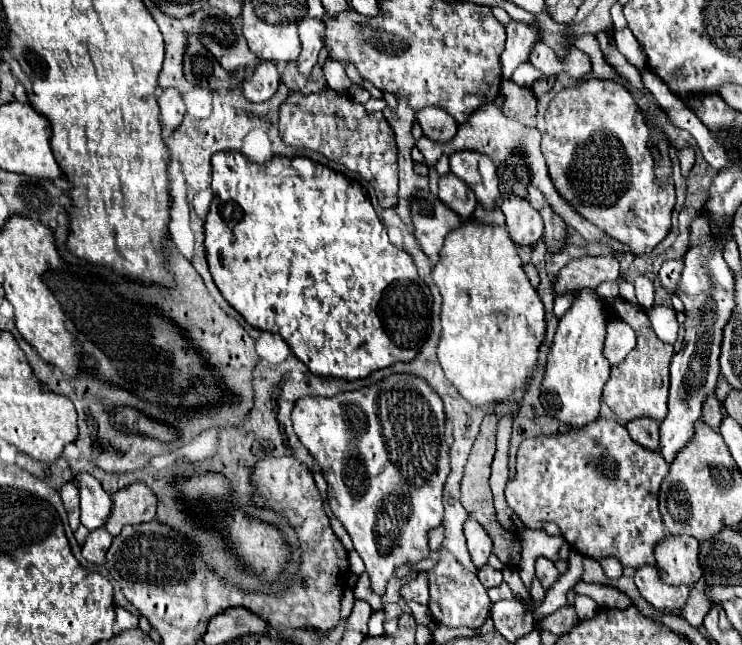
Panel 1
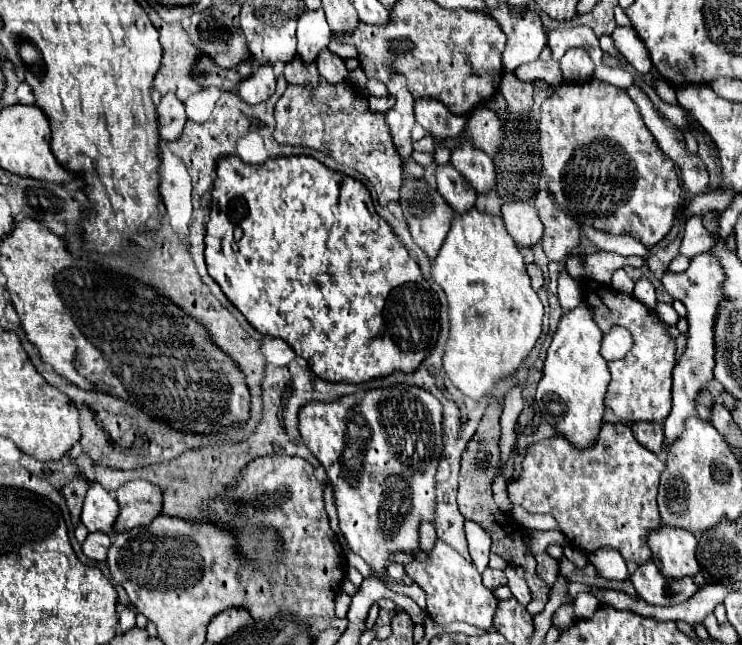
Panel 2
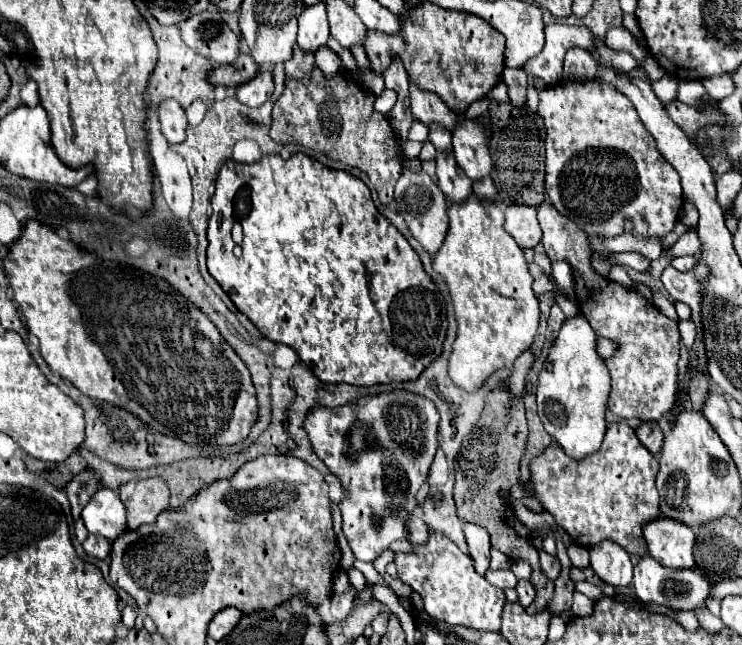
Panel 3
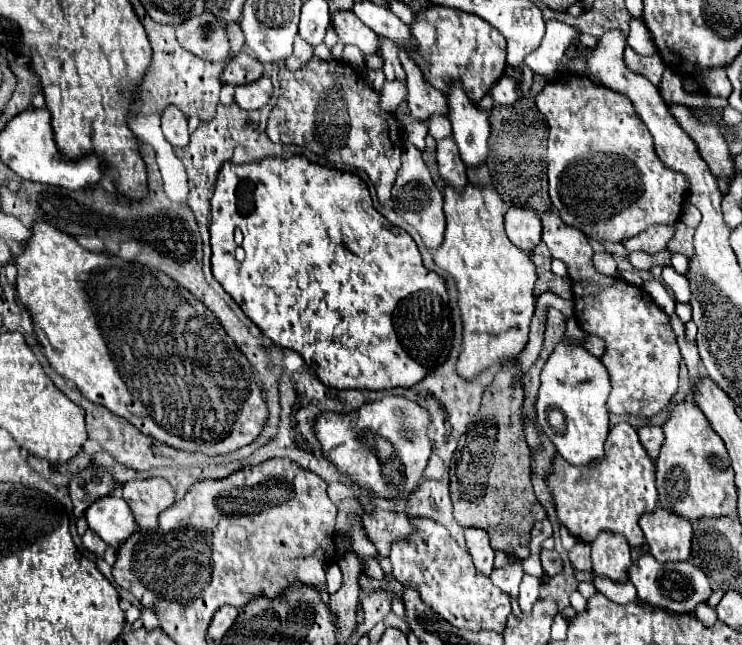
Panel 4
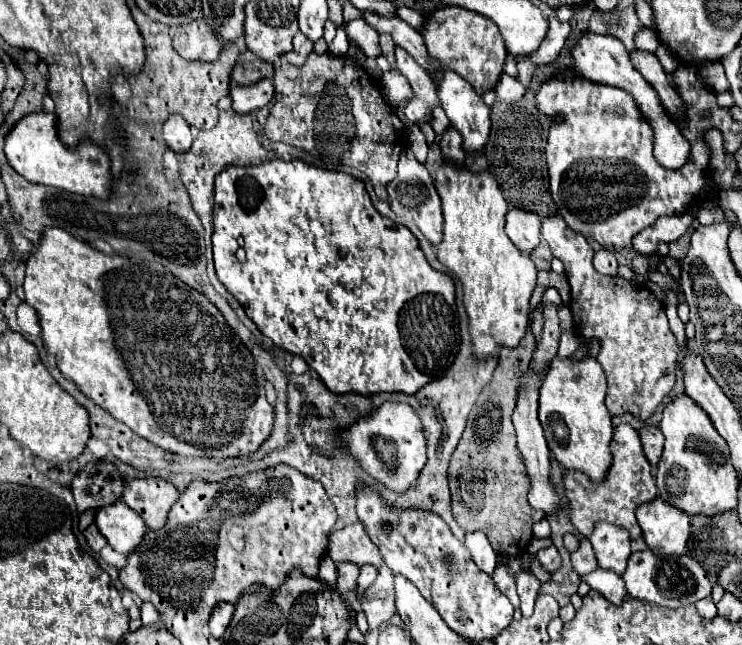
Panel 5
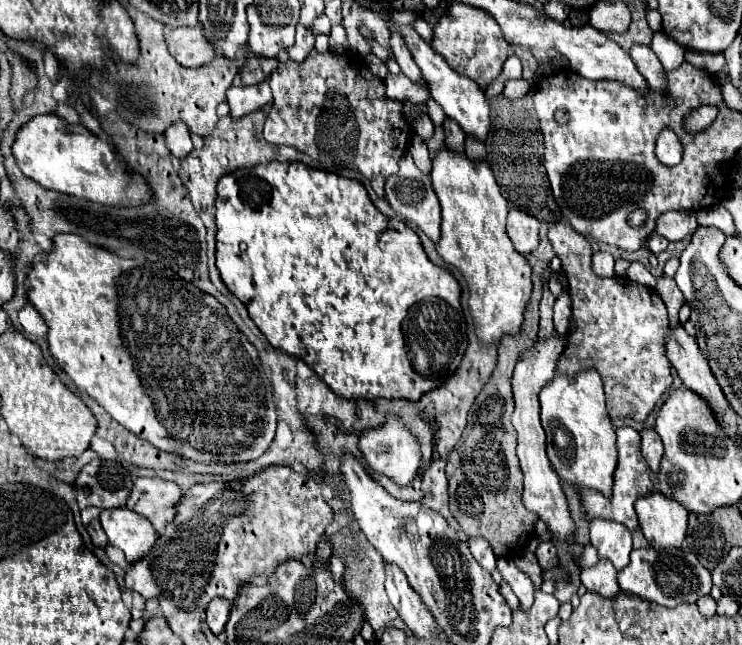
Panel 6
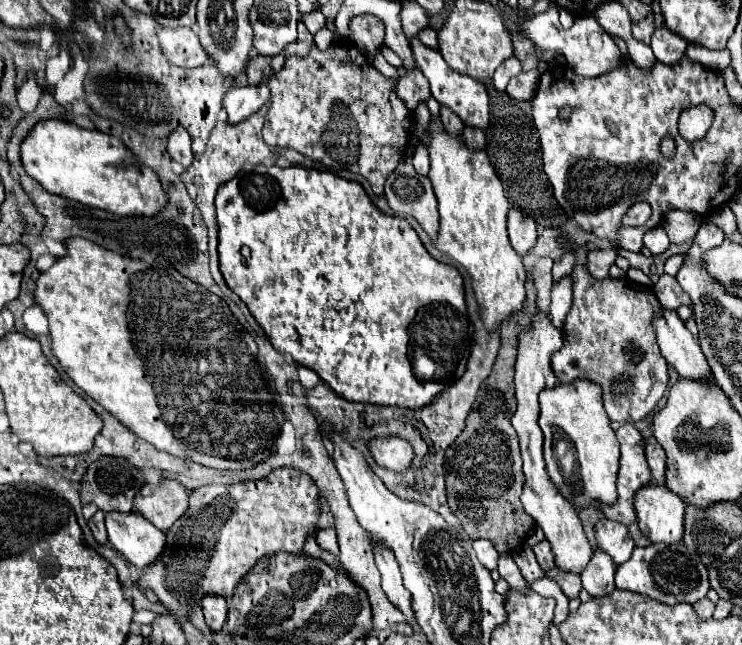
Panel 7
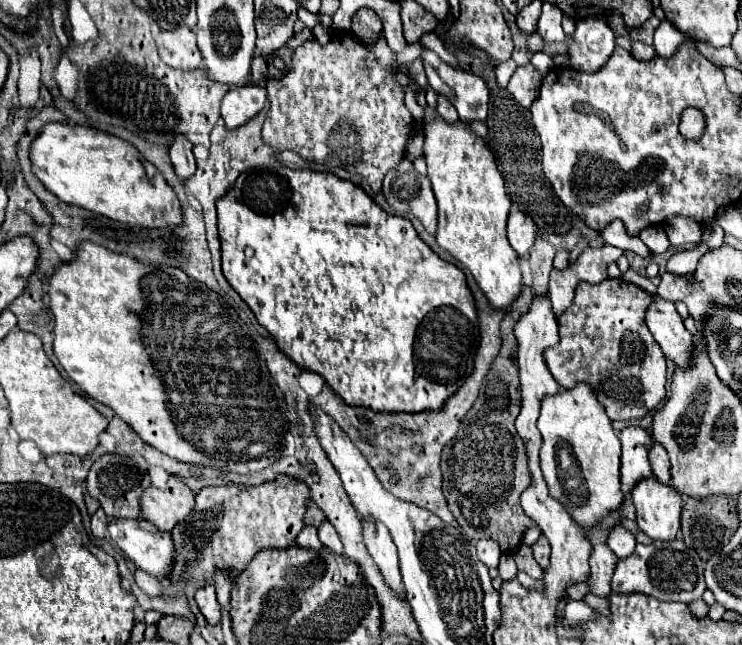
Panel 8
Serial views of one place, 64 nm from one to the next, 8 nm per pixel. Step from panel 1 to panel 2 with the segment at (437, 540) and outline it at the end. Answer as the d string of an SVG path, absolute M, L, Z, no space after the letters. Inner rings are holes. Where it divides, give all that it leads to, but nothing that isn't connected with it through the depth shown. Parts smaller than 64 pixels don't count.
M424 522L424 524L420 526L420 548L422 548L424 552L430 552L430 550L432 550L432 544L436 544L436 540L438 540L436 528L434 528L432 524Z

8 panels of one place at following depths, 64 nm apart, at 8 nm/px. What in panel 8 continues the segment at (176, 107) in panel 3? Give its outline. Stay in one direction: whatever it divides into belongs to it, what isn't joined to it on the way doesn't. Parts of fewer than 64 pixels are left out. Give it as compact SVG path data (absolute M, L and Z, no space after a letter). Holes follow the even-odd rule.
M176 136L176 140L170 146L170 160L172 160L176 176L180 176L180 180L194 174L196 162L194 162L194 154L192 154L192 142L186 140L186 136Z

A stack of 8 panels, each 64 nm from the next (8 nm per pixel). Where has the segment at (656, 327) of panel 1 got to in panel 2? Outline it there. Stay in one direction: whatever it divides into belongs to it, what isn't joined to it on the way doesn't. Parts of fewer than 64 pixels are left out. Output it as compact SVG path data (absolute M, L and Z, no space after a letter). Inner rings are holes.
M658 303L655 308L656 316L658 316L658 320L668 328L668 336L670 338L678 338L678 328L676 328L676 322L678 322L678 314L676 314L676 310L670 306L670 304L666 303Z

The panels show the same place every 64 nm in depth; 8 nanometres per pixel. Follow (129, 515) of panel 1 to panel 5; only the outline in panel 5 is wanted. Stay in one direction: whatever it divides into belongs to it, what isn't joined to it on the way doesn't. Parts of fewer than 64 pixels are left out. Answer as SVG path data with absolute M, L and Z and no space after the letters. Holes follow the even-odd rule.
M162 478L128 480L122 492L122 500L140 514L150 530L158 530L166 522L166 514L178 500L178 490Z

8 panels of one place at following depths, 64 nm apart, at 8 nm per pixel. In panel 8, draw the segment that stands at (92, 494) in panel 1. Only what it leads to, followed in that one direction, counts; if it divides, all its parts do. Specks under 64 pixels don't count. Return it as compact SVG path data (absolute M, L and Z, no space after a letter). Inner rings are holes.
M112 518L108 524L110 538L118 548L142 570L160 578L170 572L174 558L170 532L160 532L152 522L144 518L120 520Z

